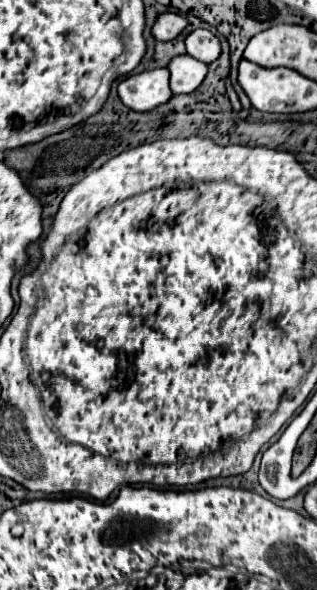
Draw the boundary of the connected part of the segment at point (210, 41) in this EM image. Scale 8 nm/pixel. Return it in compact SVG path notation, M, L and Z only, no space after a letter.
M192 30L184 36L184 46L190 56L200 62L214 62L220 56L220 42L210 30Z

